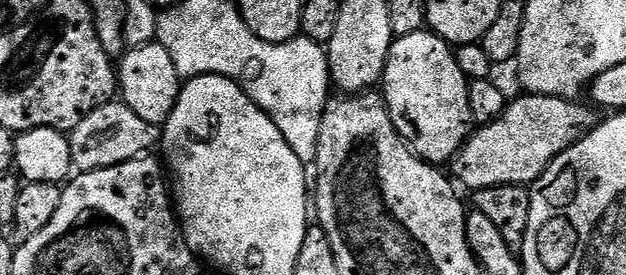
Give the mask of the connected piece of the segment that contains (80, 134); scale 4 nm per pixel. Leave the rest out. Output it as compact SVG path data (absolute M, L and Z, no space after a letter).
M114 99L107 105L100 105L91 115L87 115L68 134L71 147L71 159L74 170L82 173L93 173L97 169L106 169L133 161L136 157L144 157L150 152L153 144L158 144L158 126L147 123L147 119L139 119L131 107Z

